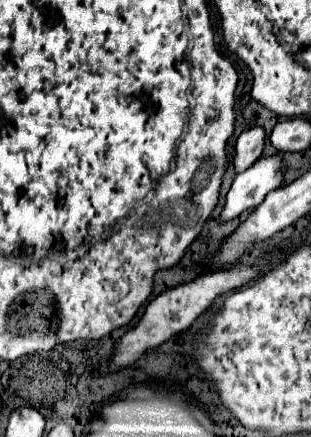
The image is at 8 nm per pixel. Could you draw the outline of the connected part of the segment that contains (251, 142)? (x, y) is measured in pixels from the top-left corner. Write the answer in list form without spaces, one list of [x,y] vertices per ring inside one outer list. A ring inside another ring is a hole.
[[[260,126],[248,128],[238,136],[236,152],[234,152],[236,172],[242,172],[242,170],[250,168],[262,156],[264,142],[266,142],[266,130],[260,128]]]

